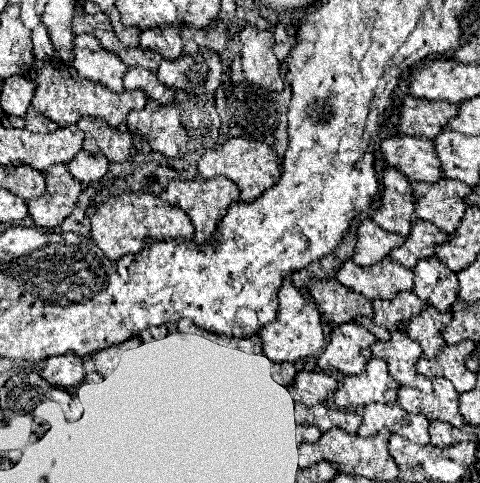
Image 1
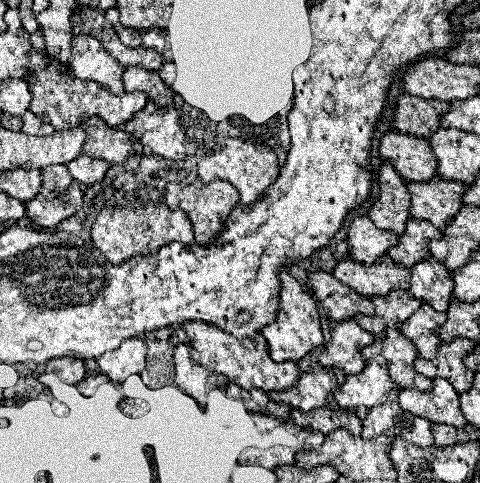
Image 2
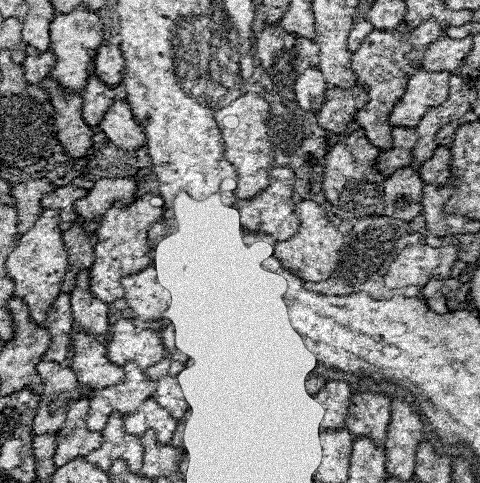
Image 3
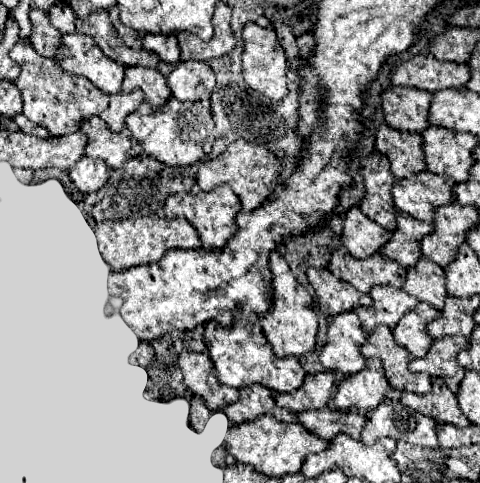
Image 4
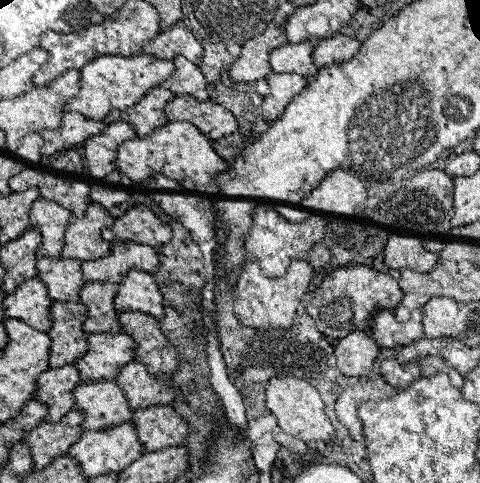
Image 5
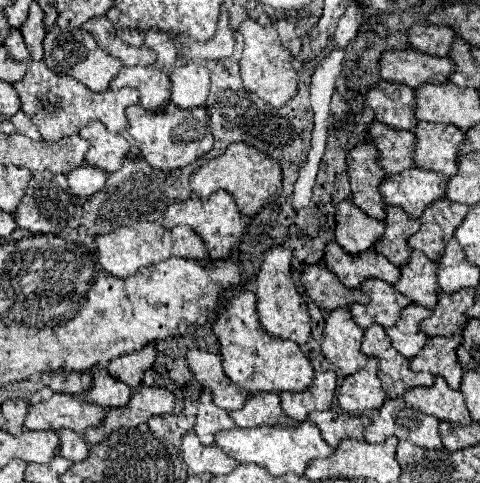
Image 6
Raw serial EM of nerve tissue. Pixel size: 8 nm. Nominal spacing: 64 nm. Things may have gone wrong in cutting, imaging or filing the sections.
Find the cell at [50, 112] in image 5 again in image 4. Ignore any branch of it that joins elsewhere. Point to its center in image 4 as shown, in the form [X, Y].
[355, 459]

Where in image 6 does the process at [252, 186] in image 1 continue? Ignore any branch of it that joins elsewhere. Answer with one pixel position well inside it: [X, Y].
[256, 180]

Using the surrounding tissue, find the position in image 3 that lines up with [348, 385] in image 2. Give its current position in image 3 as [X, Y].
[95, 348]

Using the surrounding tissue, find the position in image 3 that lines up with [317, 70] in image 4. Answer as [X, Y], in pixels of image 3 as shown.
[411, 320]

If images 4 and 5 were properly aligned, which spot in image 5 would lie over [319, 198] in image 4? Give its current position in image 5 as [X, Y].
[191, 307]

